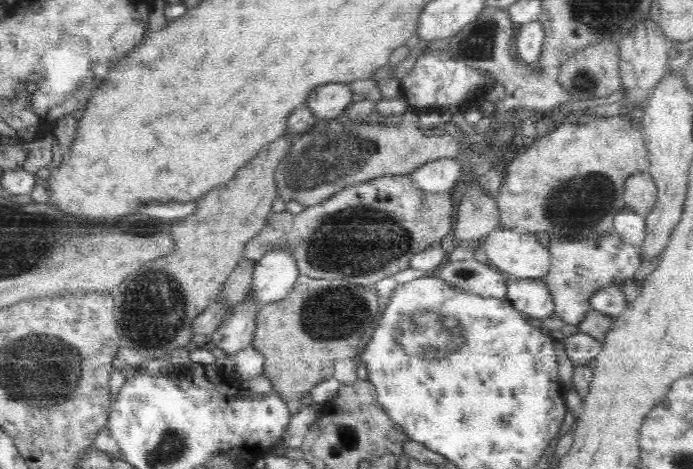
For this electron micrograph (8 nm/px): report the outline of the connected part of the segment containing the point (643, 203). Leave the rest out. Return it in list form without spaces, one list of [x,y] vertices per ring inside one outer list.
[[[649,171],[631,174],[625,180],[623,199],[626,208],[632,209],[644,218],[652,212],[657,202],[657,186]]]

